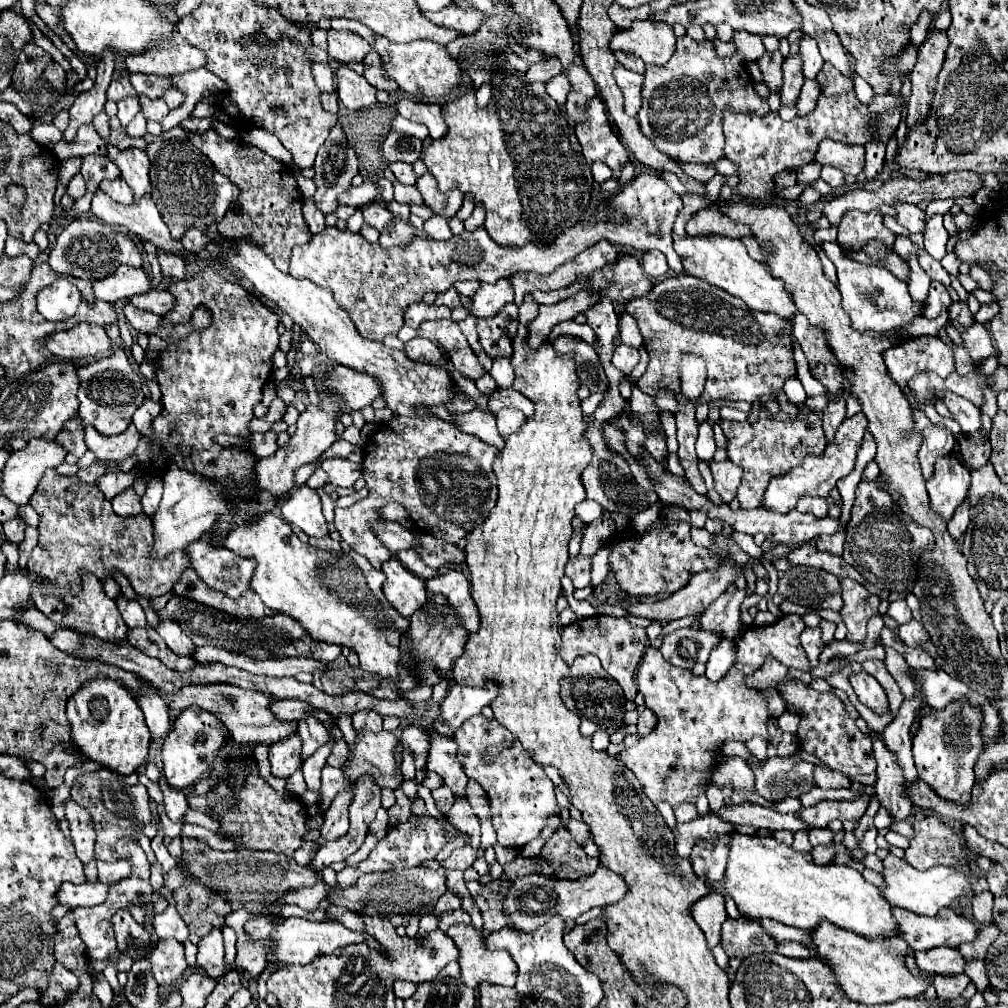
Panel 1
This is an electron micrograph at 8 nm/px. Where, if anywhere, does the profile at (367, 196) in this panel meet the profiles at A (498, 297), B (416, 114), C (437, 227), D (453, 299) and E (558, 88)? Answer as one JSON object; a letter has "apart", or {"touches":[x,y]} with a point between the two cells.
{"A":"apart","B":"apart","C":"apart","D":"apart","E":"apart"}

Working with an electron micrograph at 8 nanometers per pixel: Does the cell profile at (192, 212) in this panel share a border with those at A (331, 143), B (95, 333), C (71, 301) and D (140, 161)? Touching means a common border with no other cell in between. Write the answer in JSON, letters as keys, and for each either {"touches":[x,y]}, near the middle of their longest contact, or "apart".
{"A":"apart","B":"apart","C":"apart","D":{"touches":[149,172]}}

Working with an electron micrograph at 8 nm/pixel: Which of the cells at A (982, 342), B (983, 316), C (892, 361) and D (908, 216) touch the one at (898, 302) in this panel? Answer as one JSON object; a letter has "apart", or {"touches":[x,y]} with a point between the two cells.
{"A":"apart","B":"apart","C":{"touches":[900,343]},"D":"apart"}

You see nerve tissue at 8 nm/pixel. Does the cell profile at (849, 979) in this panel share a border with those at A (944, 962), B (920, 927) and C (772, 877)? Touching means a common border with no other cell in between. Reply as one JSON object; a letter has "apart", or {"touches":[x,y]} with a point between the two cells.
{"A":{"touches":[926,972]},"B":{"touches":[906,942]},"C":{"touches":[852,931]}}

